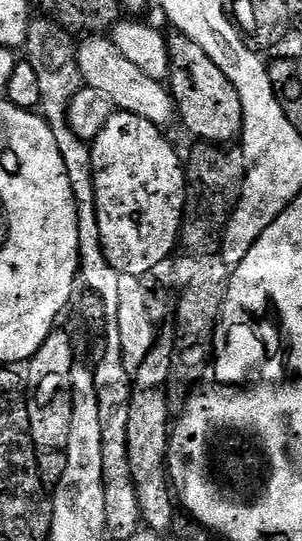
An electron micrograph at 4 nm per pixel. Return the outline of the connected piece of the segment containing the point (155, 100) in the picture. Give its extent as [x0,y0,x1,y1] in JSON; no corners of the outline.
[77,35,178,127]

